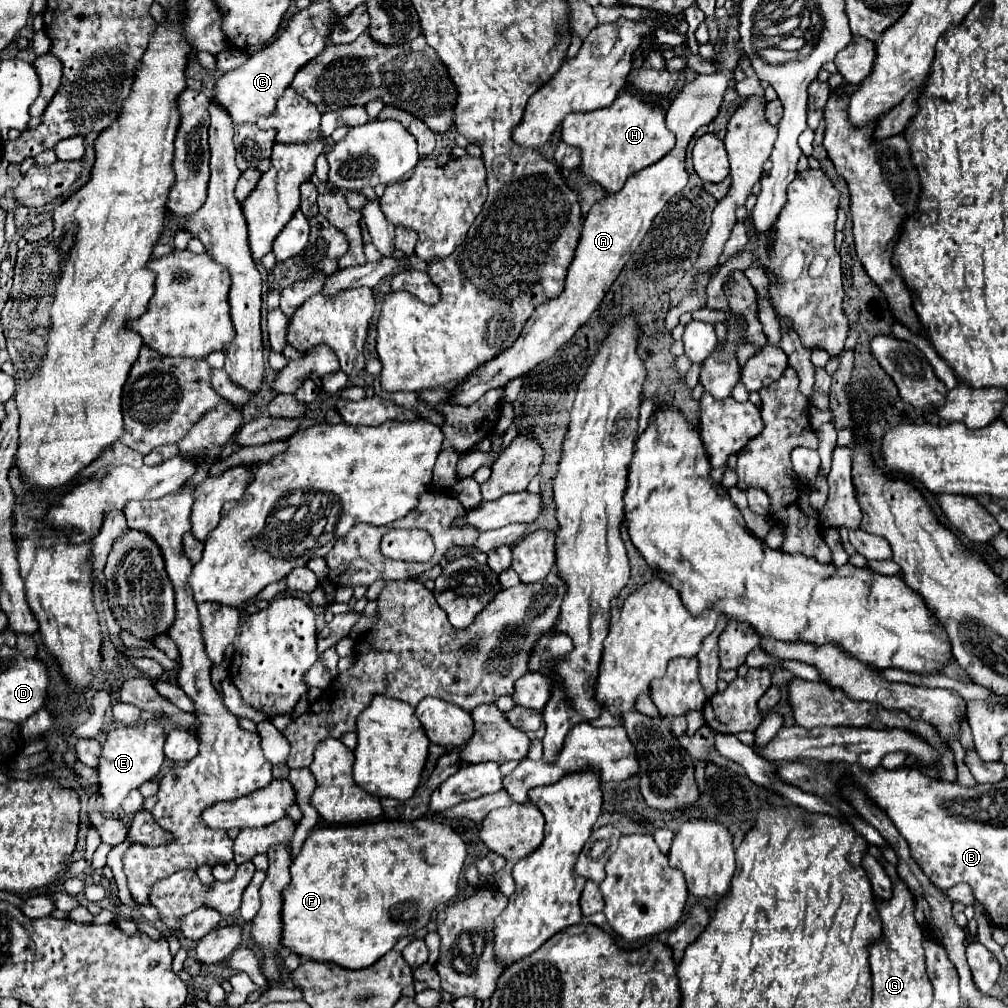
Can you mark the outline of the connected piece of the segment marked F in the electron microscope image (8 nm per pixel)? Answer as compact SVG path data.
M416 819L410 823L398 823L398 821L378 821L378 823L362 823L362 825L342 825L342 827L320 827L314 829L308 839L304 841L300 853L294 857L290 873L292 873L292 883L282 891L282 945L306 959L312 961L322 961L322 963L332 963L336 967L342 969L366 969L370 965L374 965L380 957L384 957L388 951L392 951L392 947L408 935L414 935L418 929L424 929L430 921L432 911L446 903L450 897L456 895L458 891L458 879L464 867L464 859L466 859L468 851L464 841L460 839L460 835L442 821L434 821L434 819Z

